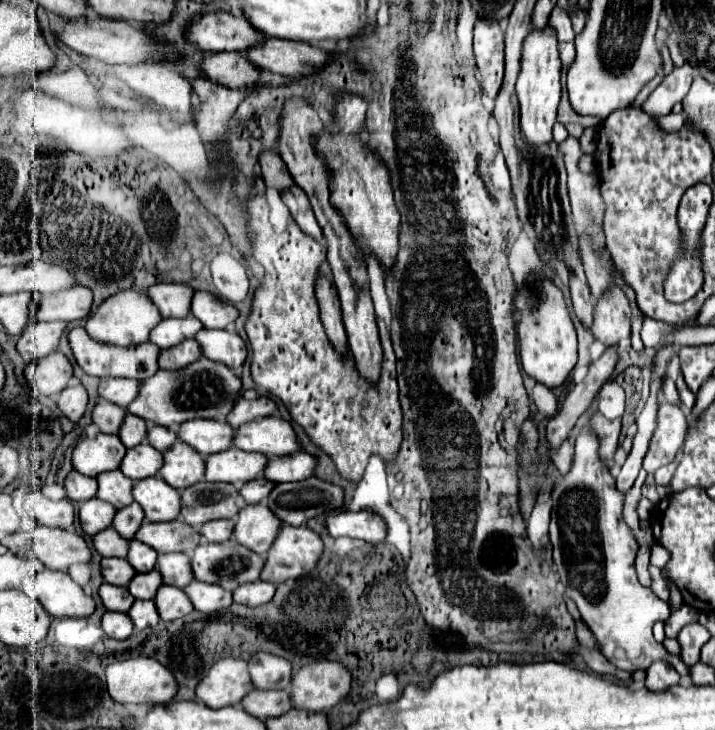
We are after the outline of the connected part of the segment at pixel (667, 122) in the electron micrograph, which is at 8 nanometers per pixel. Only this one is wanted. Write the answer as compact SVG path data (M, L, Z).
M682 113L669 114L669 116L659 116L657 118L659 124L663 124L663 128L667 130L675 130L675 128L681 128L685 123L685 116Z

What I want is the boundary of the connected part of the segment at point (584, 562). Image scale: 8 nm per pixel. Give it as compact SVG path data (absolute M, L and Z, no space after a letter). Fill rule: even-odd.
M585 426L577 440L575 440L575 456L573 456L573 466L571 470L561 476L559 484L551 492L553 500L553 512L551 512L551 526L549 526L549 536L553 544L553 560L557 564L557 572L561 576L561 582L565 584L565 594L575 600L583 622L589 626L589 630L595 636L599 652L619 670L647 670L647 666L653 660L667 660L669 664L675 666L675 670L681 676L689 674L689 668L683 664L681 658L671 656L663 644L655 642L651 634L651 626L657 620L667 620L671 616L669 604L657 598L649 588L641 586L637 576L635 576L635 554L637 554L637 542L623 522L623 494L617 492L615 480L609 474L609 468L603 464L599 458L599 438L591 430L591 426Z

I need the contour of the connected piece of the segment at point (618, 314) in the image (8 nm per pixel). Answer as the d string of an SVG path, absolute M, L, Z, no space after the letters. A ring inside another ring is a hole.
M607 292L607 296L595 306L591 332L605 346L617 346L621 340L629 338L631 318L633 314L627 296L623 292Z

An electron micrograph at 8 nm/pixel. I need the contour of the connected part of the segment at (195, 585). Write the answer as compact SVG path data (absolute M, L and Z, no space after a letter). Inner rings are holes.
M191 580L191 584L187 584L183 592L189 596L195 610L201 610L201 612L215 612L233 604L231 592L215 584L203 584L199 580Z

